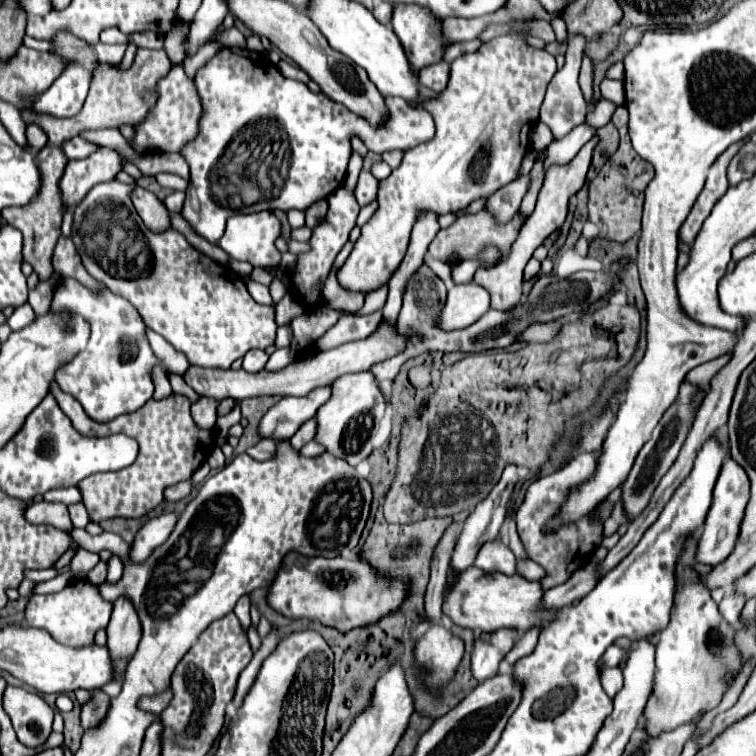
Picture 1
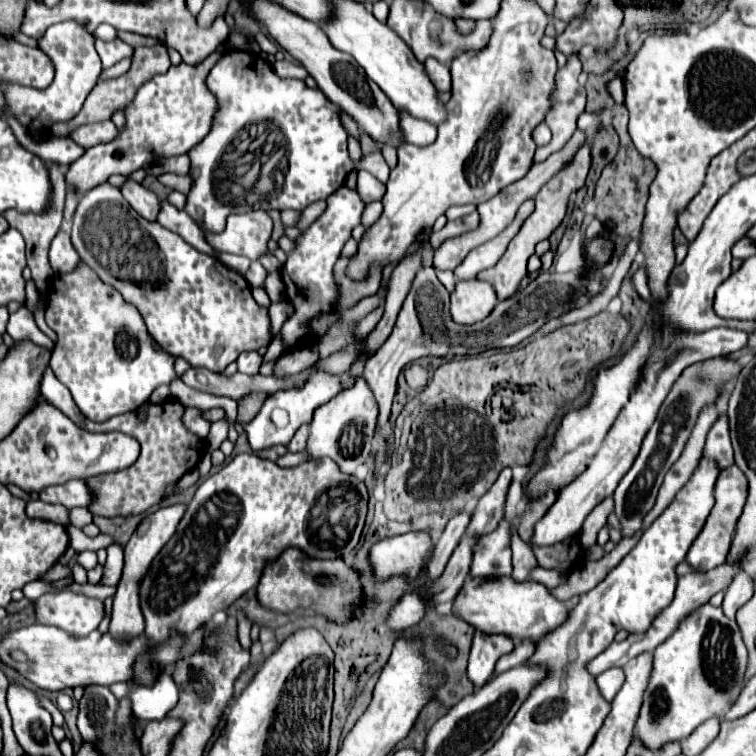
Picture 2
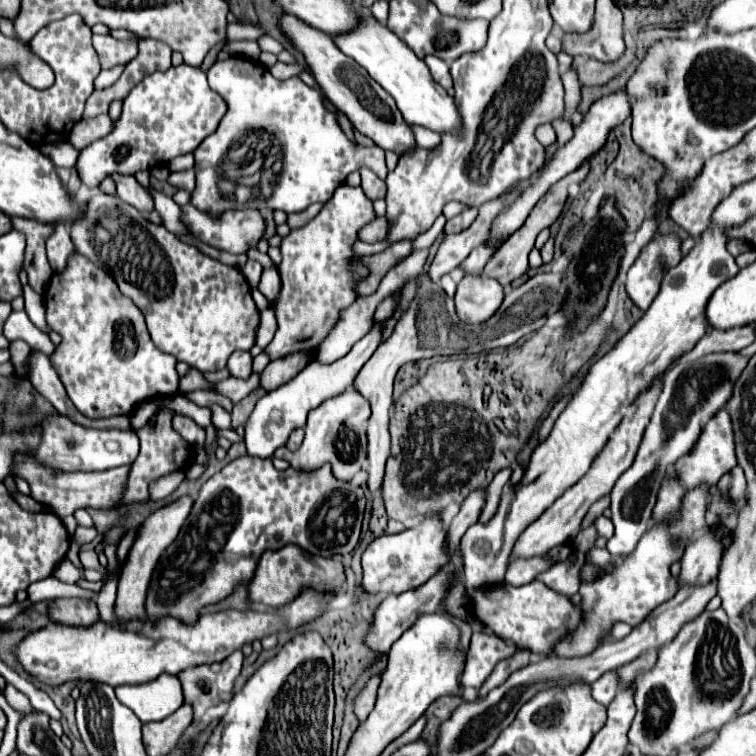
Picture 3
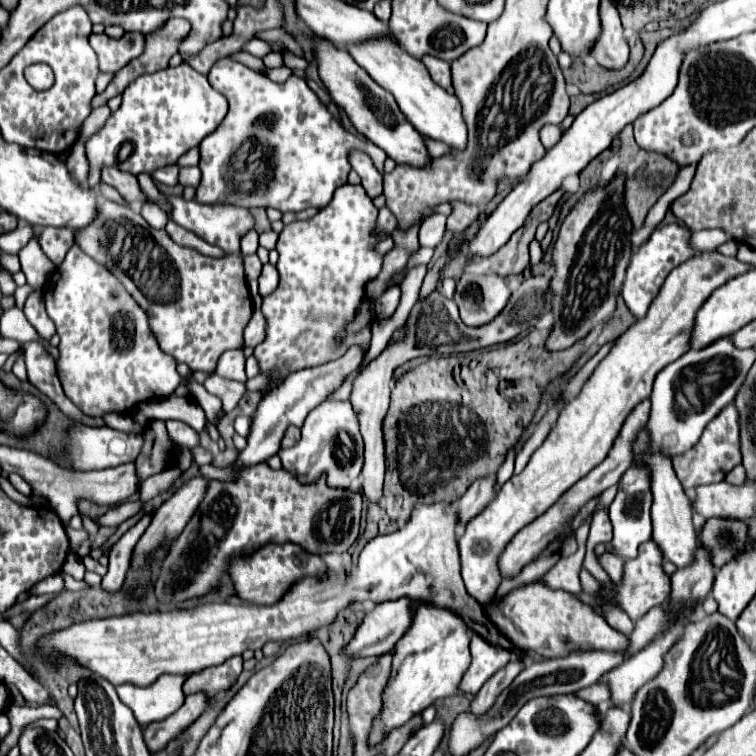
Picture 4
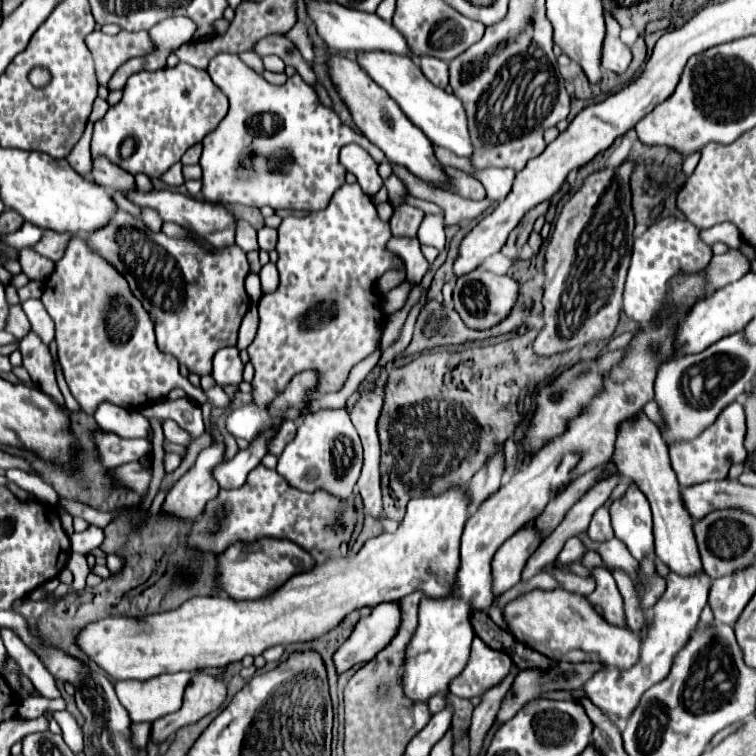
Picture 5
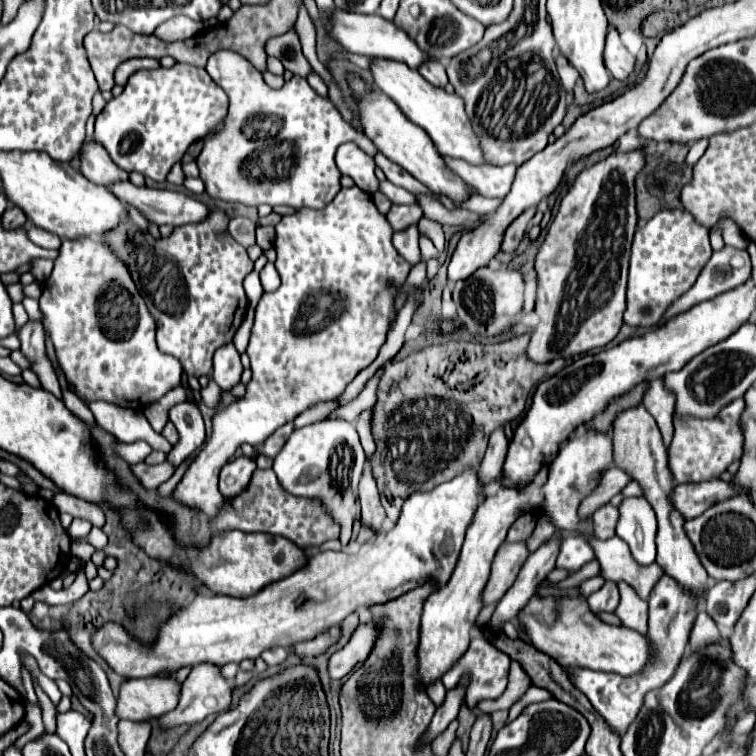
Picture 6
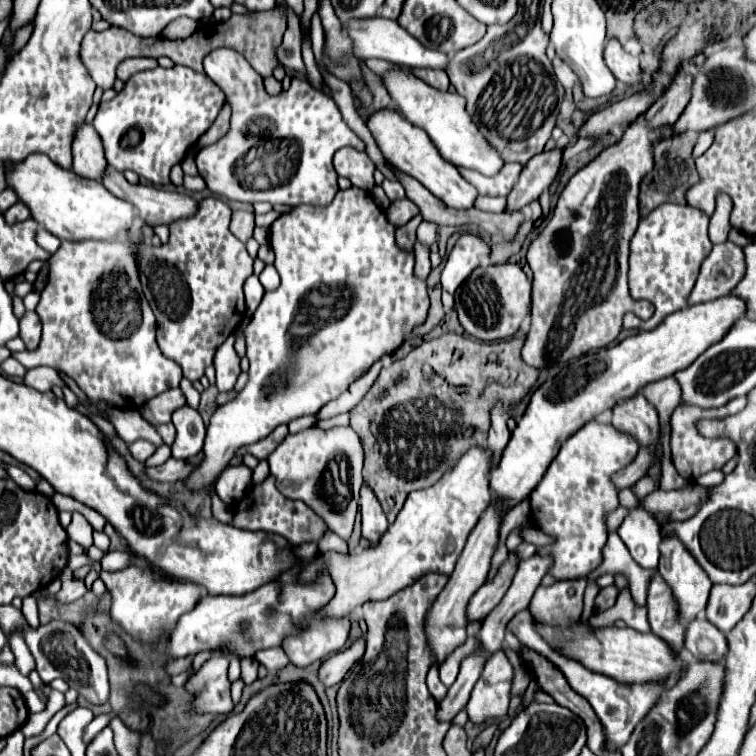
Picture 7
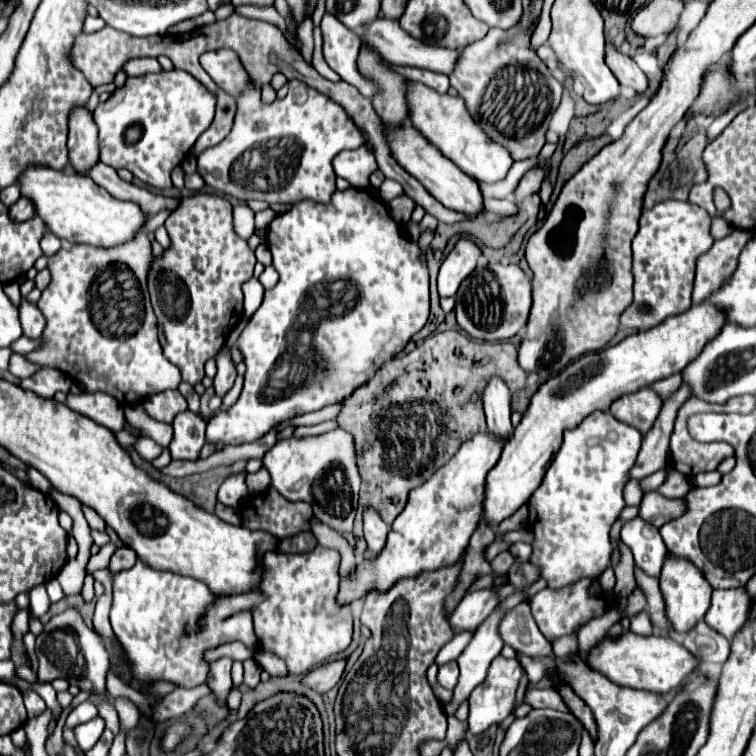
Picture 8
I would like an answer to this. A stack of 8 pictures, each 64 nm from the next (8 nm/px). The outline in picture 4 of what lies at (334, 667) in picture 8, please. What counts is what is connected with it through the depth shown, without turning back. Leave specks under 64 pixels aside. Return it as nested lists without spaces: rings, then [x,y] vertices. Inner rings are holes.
[[[400,598],[384,604],[376,604],[358,626],[354,638],[344,648],[346,658],[358,660],[368,656],[382,656],[404,636],[410,628],[410,606],[420,604],[418,600]]]

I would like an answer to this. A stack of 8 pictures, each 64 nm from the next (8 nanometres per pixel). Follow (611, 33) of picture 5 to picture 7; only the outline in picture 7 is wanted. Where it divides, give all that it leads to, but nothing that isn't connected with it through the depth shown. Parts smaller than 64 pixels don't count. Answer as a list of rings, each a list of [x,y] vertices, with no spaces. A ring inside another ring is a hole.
[[[614,38],[608,40],[604,50],[604,60],[610,72],[616,76],[616,80],[620,80],[622,84],[628,84],[628,86],[642,84],[642,70],[640,70],[638,58],[626,54],[618,44],[618,40]]]

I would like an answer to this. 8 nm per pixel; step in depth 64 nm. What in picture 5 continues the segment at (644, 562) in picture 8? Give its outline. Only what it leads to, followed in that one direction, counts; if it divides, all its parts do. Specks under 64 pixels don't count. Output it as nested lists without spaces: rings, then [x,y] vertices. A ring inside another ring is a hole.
[[[632,484],[630,490],[626,492],[624,498],[620,500],[614,500],[612,506],[610,506],[610,514],[612,514],[612,528],[614,528],[614,534],[616,538],[620,538],[630,554],[640,562],[640,560],[646,560],[646,558],[652,558],[654,554],[654,536],[652,536],[652,512],[650,512],[650,504],[648,500],[644,498],[644,494]]]

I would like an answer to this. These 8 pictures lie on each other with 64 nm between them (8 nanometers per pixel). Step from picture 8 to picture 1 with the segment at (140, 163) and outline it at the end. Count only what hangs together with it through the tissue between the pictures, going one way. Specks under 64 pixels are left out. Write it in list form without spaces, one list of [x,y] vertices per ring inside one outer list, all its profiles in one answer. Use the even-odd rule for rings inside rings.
[[[182,64],[172,66],[168,76],[158,80],[154,94],[156,94],[154,106],[148,110],[148,114],[138,124],[134,124],[134,138],[128,140],[128,144],[138,154],[146,154],[146,152],[154,152],[154,150],[158,150],[158,152],[180,152],[188,142],[192,142],[198,136],[200,120],[204,114],[202,98],[198,94],[194,78],[190,78],[184,72]],[[100,146],[88,158],[70,160],[60,180],[60,188],[64,190],[64,204],[74,206],[96,184],[114,180],[114,176],[124,168],[126,162],[128,160],[120,152],[104,146]]]

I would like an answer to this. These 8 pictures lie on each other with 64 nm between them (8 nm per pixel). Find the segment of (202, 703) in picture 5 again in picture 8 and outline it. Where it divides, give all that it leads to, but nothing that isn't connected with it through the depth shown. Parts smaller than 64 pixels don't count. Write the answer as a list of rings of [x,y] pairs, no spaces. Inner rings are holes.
[[[220,658],[210,664],[210,676],[208,676],[208,686],[212,688],[212,694],[224,700],[228,692],[232,690],[232,658]]]

